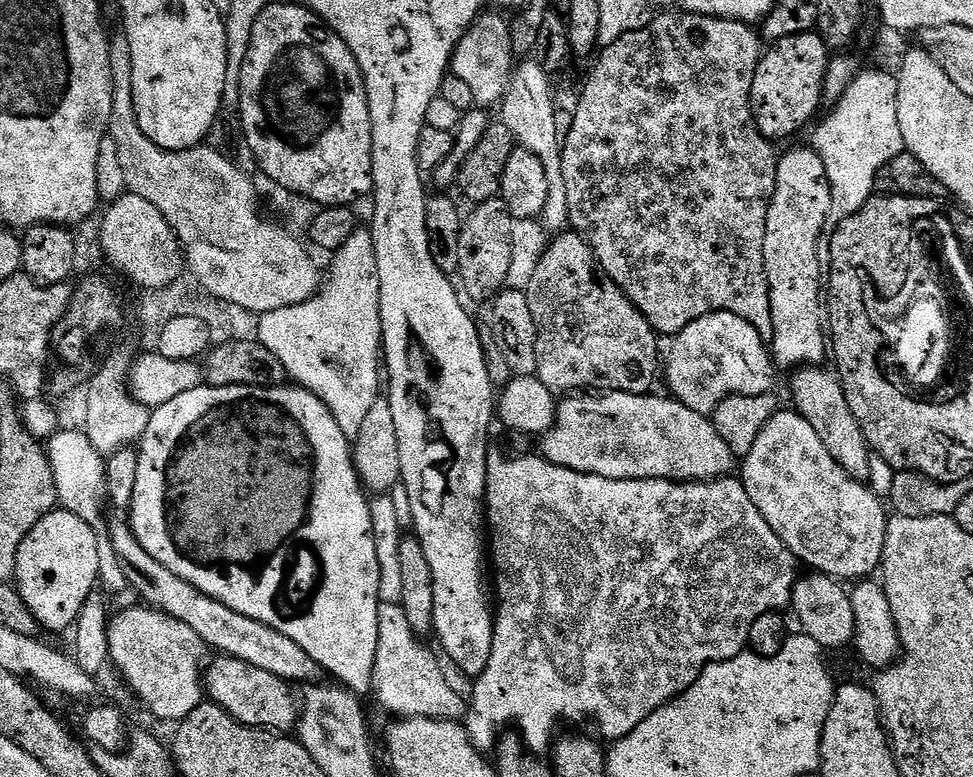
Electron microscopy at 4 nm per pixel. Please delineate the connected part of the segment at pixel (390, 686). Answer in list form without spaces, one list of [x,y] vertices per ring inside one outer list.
[[[399,604],[380,605],[380,637],[378,654],[374,666],[372,692],[380,704],[396,718],[426,716],[455,721],[463,717],[466,700],[448,685],[436,656],[424,645],[425,641],[406,622],[404,611]]]

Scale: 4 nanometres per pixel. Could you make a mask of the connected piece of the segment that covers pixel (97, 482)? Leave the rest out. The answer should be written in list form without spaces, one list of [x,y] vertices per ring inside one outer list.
[[[59,430],[49,438],[46,444],[48,463],[51,466],[52,477],[55,479],[56,495],[59,505],[67,512],[74,513],[78,518],[94,529],[101,529],[104,522],[102,506],[106,493],[105,482],[105,459],[103,455],[94,449],[83,431]]]

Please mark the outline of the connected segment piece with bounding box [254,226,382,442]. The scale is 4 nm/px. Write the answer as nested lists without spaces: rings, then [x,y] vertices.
[[[358,226],[354,229],[343,246],[338,249],[331,257],[332,265],[326,268],[326,279],[321,283],[320,289],[308,300],[294,306],[282,306],[282,310],[270,310],[269,312],[259,313],[256,324],[255,339],[260,341],[278,362],[282,362],[284,375],[289,381],[295,382],[299,387],[304,388],[310,394],[314,394],[322,401],[327,408],[334,414],[334,422],[342,429],[342,434],[346,434],[349,442],[355,441],[356,436],[362,430],[362,422],[366,422],[366,414],[370,414],[370,406],[381,399],[382,396],[382,345],[380,342],[380,283],[378,282],[378,258],[374,254],[374,238],[367,227]]]

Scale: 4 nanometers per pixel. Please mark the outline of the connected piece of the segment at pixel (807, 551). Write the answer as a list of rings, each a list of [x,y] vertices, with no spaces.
[[[777,410],[770,422],[762,426],[762,434],[758,434],[750,454],[743,456],[742,464],[744,489],[746,494],[750,494],[750,502],[758,506],[770,530],[778,534],[780,541],[796,555],[801,565],[809,564],[812,567],[809,569],[840,582],[856,582],[871,577],[868,575],[879,569],[889,513],[882,500],[880,505],[879,498],[870,489],[864,488],[868,486],[846,474],[846,470],[842,470],[842,466],[830,458],[826,446],[822,446],[818,434],[814,434],[806,418],[802,418],[795,410]]]

